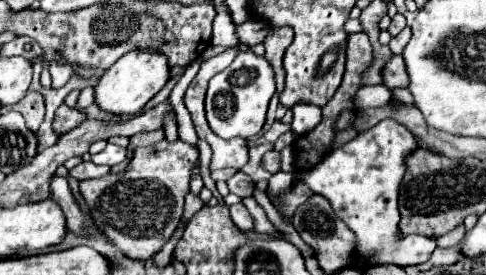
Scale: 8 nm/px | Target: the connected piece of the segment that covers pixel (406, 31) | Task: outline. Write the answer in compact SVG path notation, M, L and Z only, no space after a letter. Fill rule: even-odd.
M404 27L396 37L392 37L390 39L390 49L392 49L392 53L402 53L402 49L406 47L406 43L408 43L408 39L410 39L410 35L412 35L412 31L410 31L410 27Z

